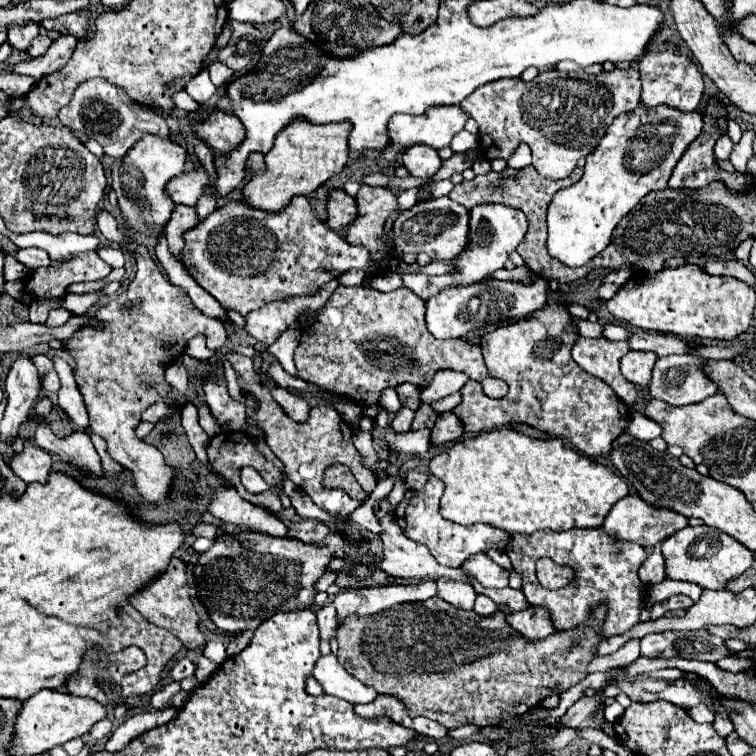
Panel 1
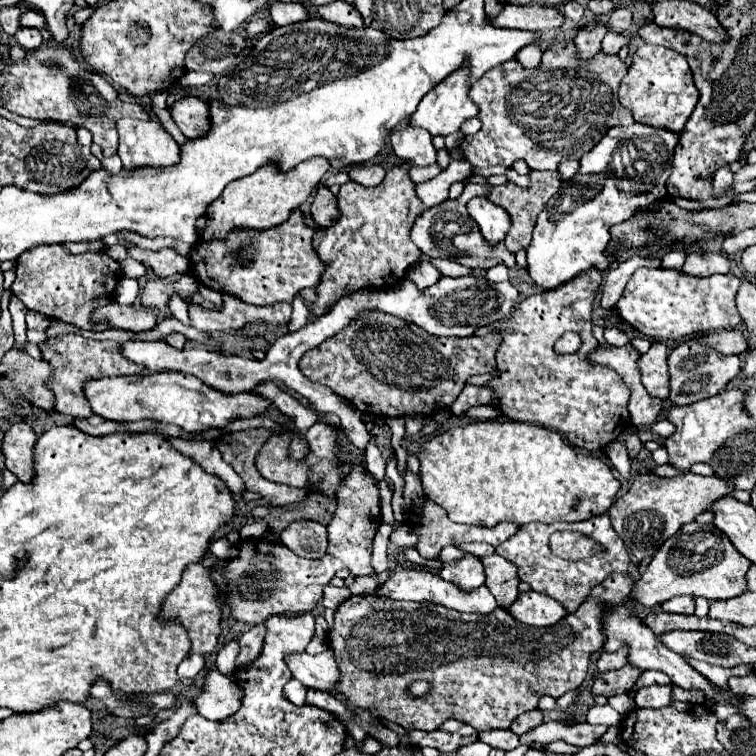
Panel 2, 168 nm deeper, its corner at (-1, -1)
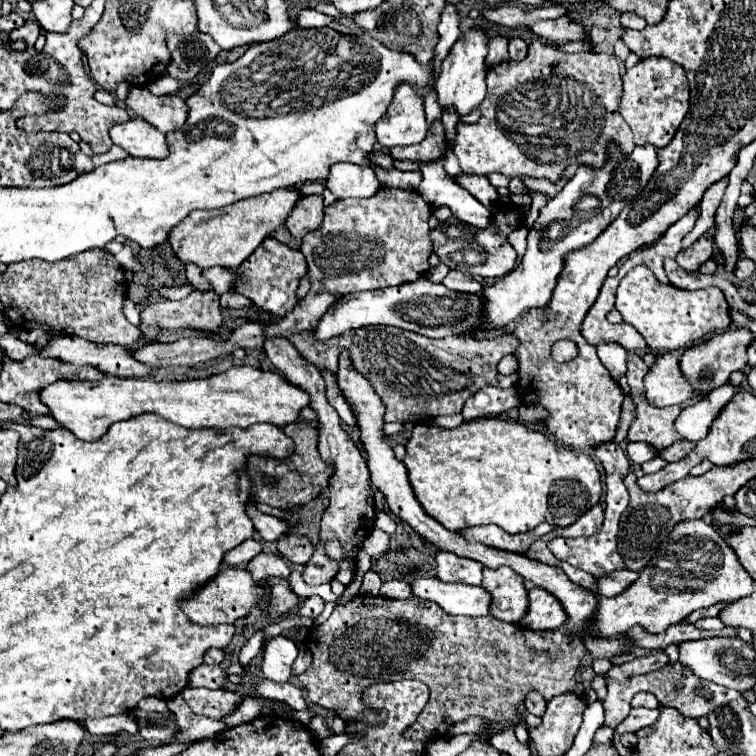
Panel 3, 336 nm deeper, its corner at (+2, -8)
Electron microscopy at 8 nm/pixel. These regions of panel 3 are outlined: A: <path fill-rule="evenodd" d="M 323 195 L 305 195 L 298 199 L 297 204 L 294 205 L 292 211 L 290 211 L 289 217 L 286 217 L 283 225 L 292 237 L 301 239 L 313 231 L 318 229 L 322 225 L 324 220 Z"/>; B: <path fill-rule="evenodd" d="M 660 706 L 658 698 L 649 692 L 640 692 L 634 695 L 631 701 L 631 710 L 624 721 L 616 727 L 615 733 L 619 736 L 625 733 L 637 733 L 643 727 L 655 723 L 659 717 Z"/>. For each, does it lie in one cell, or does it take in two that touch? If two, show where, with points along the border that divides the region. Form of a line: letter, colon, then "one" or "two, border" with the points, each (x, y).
A: one
B: two, border (659, 707), (646, 710), (640, 707), (631, 708)

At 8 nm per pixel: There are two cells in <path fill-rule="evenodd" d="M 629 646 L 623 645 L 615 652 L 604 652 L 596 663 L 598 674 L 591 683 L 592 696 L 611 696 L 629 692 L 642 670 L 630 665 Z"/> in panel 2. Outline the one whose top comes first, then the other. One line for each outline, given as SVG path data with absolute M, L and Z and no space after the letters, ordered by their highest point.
M623 645L615 652L604 652L596 663L599 672L619 670L629 663L629 646Z
M630 664L619 670L598 672L591 683L592 696L605 696L608 699L611 696L627 693L633 688L640 674L642 670Z

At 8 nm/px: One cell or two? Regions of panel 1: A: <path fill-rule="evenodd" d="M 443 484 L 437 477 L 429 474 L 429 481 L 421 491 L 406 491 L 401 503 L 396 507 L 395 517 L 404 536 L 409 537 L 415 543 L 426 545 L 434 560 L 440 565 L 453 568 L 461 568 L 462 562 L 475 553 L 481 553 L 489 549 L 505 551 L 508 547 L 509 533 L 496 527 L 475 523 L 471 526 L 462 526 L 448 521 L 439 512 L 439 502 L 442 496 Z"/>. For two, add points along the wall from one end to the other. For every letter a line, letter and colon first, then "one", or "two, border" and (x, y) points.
A: one

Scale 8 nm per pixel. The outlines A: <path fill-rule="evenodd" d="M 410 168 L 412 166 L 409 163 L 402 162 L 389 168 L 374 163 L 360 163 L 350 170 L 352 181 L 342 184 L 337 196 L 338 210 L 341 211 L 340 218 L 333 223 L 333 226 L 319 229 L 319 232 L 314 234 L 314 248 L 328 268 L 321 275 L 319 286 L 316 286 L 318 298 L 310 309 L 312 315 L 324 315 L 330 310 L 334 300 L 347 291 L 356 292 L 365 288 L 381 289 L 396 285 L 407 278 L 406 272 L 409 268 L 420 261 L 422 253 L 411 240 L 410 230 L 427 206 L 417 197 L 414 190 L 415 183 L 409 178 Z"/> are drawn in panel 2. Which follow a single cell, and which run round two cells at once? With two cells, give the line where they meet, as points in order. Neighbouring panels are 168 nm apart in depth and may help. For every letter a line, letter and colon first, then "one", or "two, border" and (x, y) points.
A: two, border (387, 168), (384, 178), (375, 185), (369, 186), (354, 180), (352, 181)

